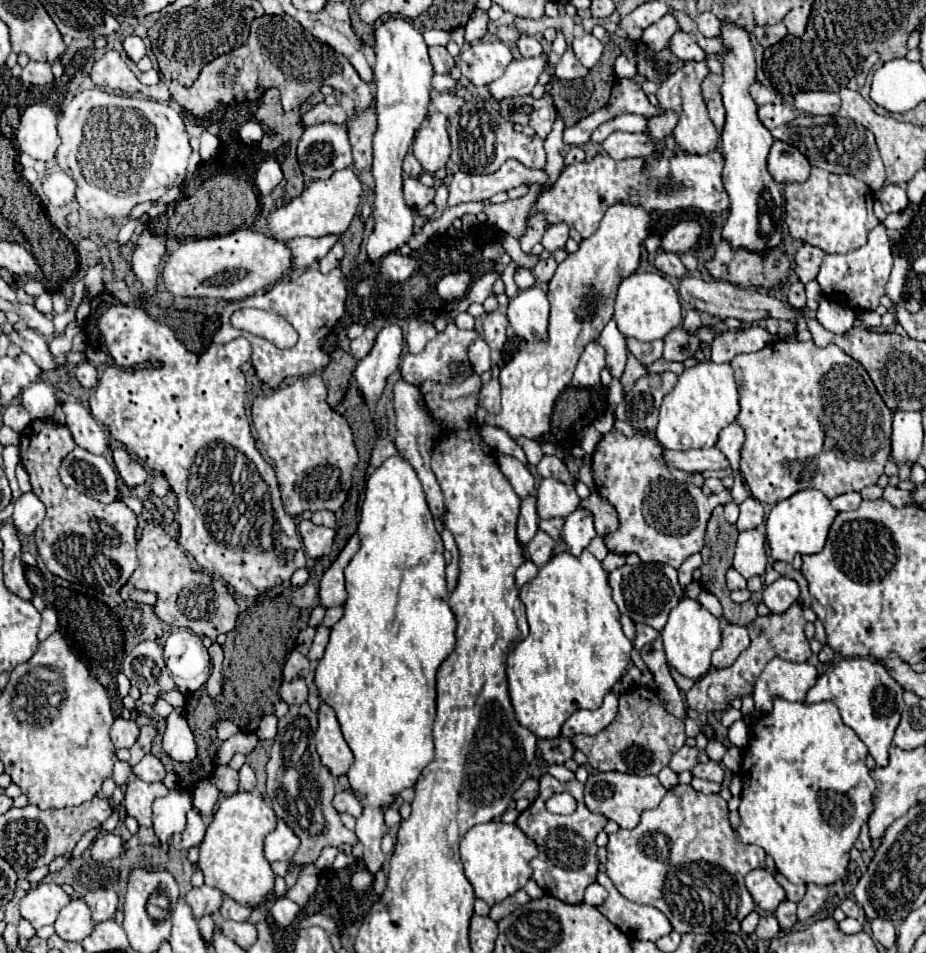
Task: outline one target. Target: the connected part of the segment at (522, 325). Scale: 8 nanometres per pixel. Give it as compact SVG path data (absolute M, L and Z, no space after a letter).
M533 286L529 290L519 292L509 302L507 318L519 338L523 340L543 338L547 332L547 318L549 318L549 300L545 290Z

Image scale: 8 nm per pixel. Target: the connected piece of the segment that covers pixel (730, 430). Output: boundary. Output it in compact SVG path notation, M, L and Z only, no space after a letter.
M737 422L723 428L719 434L719 440L717 440L717 448L729 458L735 472L739 470L739 450L741 450L743 442L745 442L745 432L741 430L741 426L737 426Z

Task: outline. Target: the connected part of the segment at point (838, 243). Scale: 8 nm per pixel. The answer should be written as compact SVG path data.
M813 168L805 182L785 184L785 222L789 234L827 254L843 254L861 248L869 232L879 224L873 214L873 192L865 182L849 174L829 174Z

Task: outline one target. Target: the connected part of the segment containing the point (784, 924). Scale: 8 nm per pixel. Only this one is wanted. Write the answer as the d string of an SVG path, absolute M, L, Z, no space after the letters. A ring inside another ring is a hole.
M783 900L781 904L779 904L779 908L775 910L775 918L779 920L779 926L783 928L783 930L787 930L787 928L791 928L795 922L797 922L797 904L795 902L789 902L789 900Z

